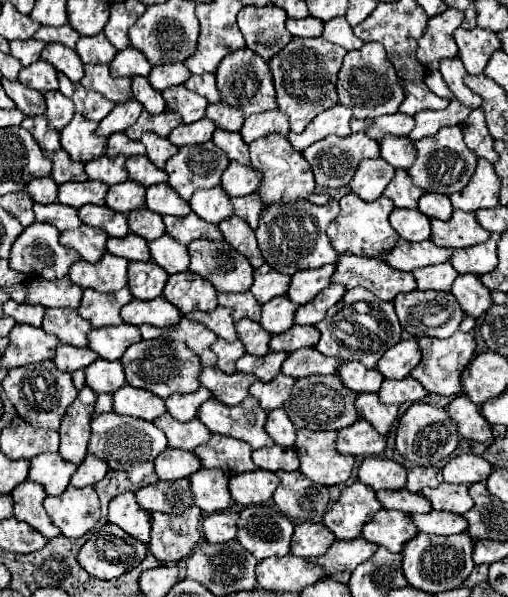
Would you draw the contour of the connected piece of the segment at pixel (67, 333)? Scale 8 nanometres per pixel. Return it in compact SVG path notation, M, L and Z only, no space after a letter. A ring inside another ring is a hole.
M47 308L43 326L45 332L55 334L61 344L71 346L87 346L87 336L91 330L91 324L83 320L75 310L71 308Z

